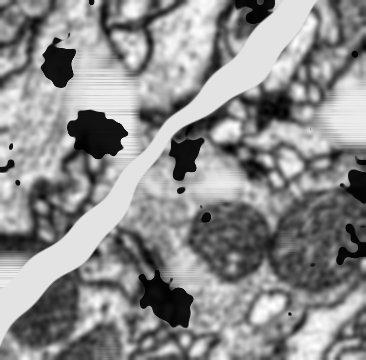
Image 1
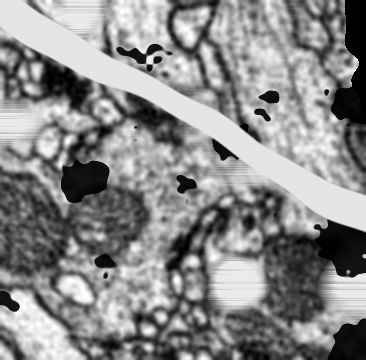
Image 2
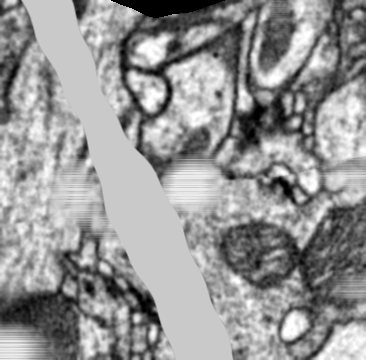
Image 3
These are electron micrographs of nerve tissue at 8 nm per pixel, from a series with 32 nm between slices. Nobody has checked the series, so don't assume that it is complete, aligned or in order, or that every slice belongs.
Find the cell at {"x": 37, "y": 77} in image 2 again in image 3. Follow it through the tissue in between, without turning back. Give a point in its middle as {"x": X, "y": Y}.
{"x": 287, "y": 102}

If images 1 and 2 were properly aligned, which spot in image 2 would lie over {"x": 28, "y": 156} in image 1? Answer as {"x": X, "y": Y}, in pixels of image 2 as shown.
{"x": 294, "y": 130}

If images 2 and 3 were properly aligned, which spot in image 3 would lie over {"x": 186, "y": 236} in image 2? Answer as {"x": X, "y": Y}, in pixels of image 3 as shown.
{"x": 141, "y": 295}

